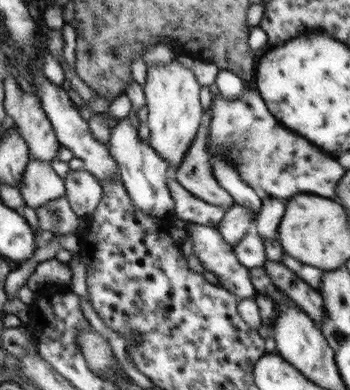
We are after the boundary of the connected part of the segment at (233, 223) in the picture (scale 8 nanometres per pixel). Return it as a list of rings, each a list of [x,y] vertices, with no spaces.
[[[234,203],[224,214],[217,230],[224,237],[224,241],[230,247],[233,247],[236,246],[236,243],[240,242],[240,239],[244,239],[248,226],[251,222],[255,221],[256,217],[257,214],[252,209],[246,209],[245,206]]]

